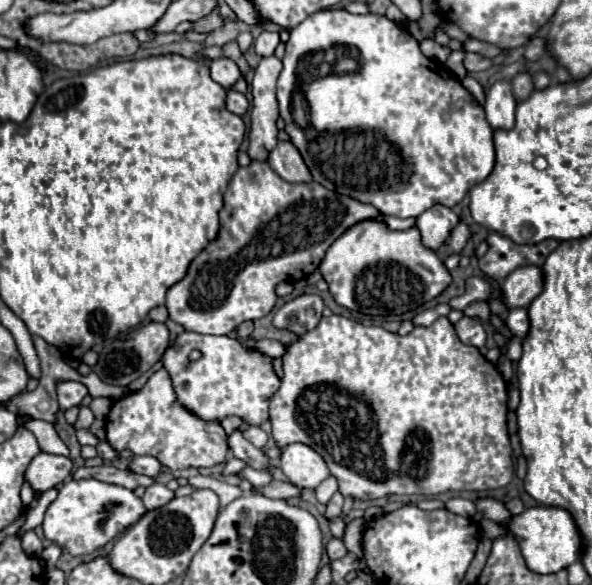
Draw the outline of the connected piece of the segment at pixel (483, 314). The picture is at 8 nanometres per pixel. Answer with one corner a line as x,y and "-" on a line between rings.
478,301
470,304
464,311
465,316
468,317
477,317
482,321
487,323
490,322
490,307
489,304
485,301

